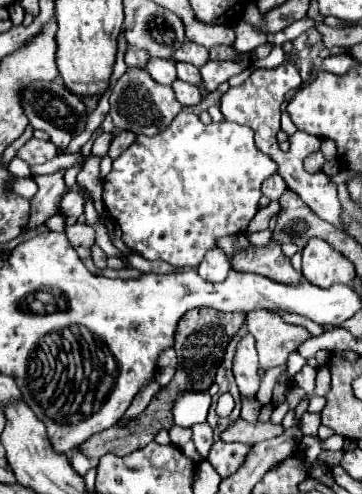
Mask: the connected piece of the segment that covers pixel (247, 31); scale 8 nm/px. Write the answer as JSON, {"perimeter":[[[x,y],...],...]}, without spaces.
{"perimeter":[[[244,21],[238,22],[234,27],[236,34],[233,47],[240,52],[254,51],[255,48],[267,42],[267,36],[261,33],[258,28]]]}

